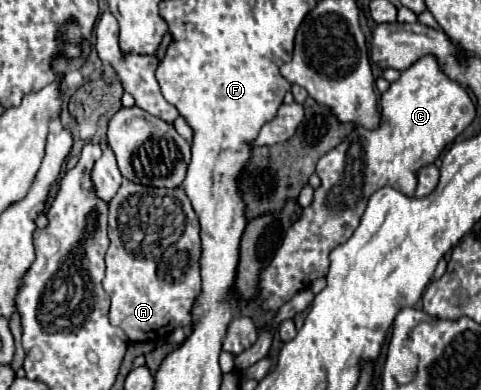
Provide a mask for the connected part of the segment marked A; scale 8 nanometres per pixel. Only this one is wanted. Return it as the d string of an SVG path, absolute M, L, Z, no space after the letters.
M123 181L117 195L109 201L109 251L105 255L107 273L103 287L111 297L109 321L121 327L131 343L153 343L165 339L177 327L189 327L191 305L201 289L197 257L201 253L199 221L185 191L155 189L133 181Z

